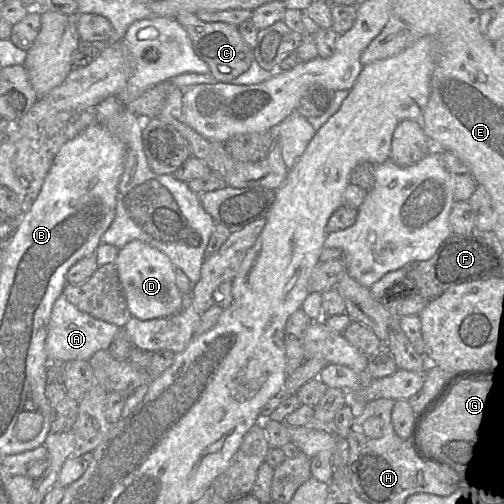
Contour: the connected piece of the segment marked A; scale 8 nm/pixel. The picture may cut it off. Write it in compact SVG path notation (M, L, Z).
M61 294L52 307L45 340L45 350L51 363L65 363L70 360L89 361L95 352L108 350L112 340L120 330L121 328L115 324L97 319L80 311Z

